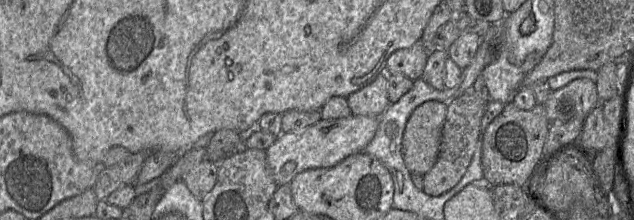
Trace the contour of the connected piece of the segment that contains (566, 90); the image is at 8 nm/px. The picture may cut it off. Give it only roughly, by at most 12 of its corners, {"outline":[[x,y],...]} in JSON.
{"outline":[[579,78],[542,105],[552,123],[584,120],[599,103],[596,84]]}

